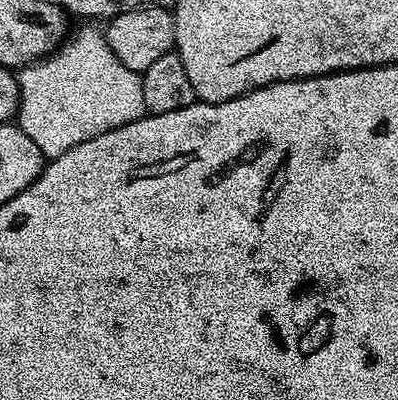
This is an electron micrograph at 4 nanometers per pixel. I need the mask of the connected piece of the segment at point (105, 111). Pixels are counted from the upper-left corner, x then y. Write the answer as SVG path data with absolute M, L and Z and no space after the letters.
M90 27L94 28L73 33L49 56L17 73L20 103L16 123L36 142L43 157L64 154L72 146L138 120L146 112L141 75L128 70L112 54L101 27Z

